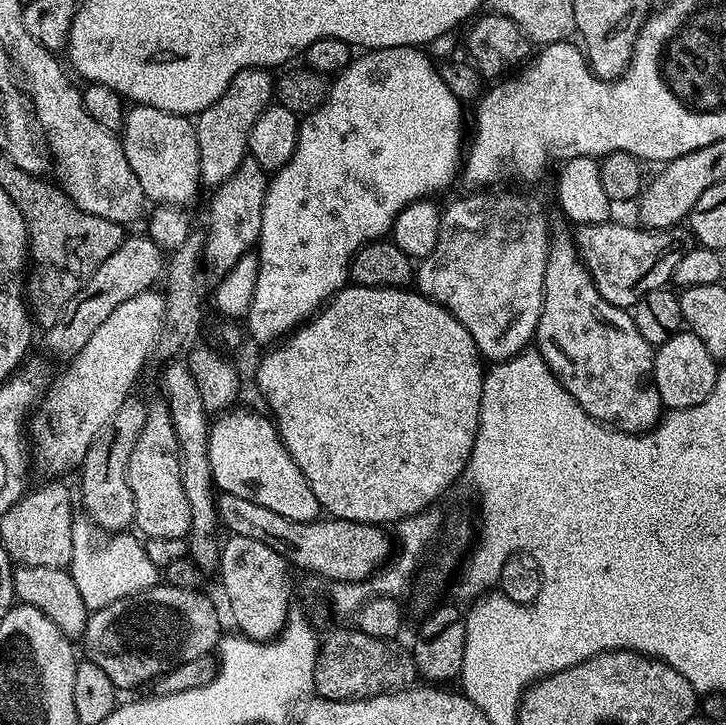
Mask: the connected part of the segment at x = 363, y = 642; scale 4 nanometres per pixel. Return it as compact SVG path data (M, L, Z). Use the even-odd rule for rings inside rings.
M355 626L334 629L320 641L312 683L315 695L322 700L361 700L415 685L416 663L411 651L400 643L399 639L370 638Z

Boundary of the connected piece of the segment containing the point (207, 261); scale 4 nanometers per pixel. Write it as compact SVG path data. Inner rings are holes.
M244 159L213 192L208 204L208 228L204 235L204 259L202 271L209 281L220 281L243 255L251 253L260 243L262 230L262 206L266 202L266 190L270 176L258 162Z

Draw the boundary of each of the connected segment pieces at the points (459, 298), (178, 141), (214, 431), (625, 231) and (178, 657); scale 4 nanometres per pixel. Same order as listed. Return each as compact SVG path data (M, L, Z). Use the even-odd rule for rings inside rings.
M476 190L468 194L472 196L464 196L461 200L454 201L448 209L445 207L440 217L438 242L434 246L434 250L430 250L430 254L419 261L414 272L414 284L418 291L423 296L429 296L434 303L442 305L450 314L454 314L454 318L458 318L458 322L462 322L462 326L466 326L466 330L470 330L477 350L481 357L488 362L509 360L510 357L517 356L519 352L524 351L533 343L538 318L542 314L542 306L544 305L544 275L546 274L546 258L548 257L550 239L548 220L544 217L544 212L534 197L523 196L520 192L504 191L508 190Z
M133 103L124 113L122 143L126 162L130 162L130 170L134 170L149 201L188 206L202 188L196 126L189 117Z
M240 407L219 413L208 429L210 470L217 489L238 494L238 498L250 498L250 502L267 506L274 514L290 518L290 522L315 521L322 512L318 498L314 498L310 482L298 470L294 458L290 458L275 423L263 411L251 412Z
M581 224L575 229L574 239L580 261L584 266L598 294L619 308L631 309L650 290L665 287L674 274L674 266L684 257L686 243L676 228L631 228L628 224Z
M157 584L93 611L81 635L85 659L101 667L119 691L147 685L170 670L209 655L222 638L220 616L199 589Z

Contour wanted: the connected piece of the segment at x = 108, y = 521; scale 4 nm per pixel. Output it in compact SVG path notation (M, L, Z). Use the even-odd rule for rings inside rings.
M129 398L118 406L118 414L114 414L114 418L110 418L108 425L94 438L78 472L80 488L84 491L78 496L79 503L80 500L84 503L83 515L107 533L123 533L133 527L136 519L134 494L128 481L128 463L148 417L148 404L136 399Z

